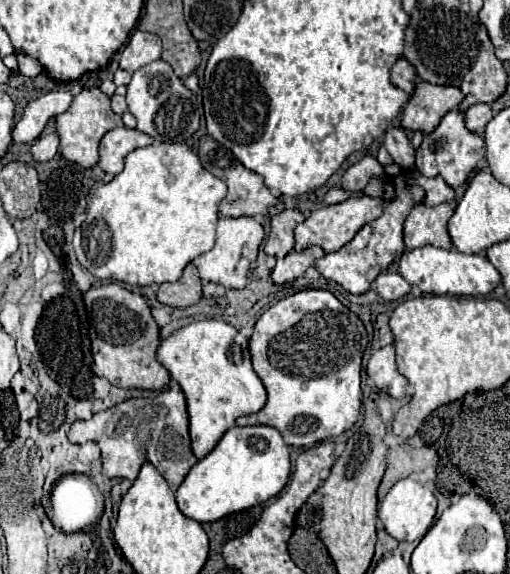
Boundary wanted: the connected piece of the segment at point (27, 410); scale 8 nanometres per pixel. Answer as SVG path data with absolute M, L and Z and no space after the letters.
M24 391L16 395L16 404L20 413L20 420L29 421L37 416L39 404L29 392Z

